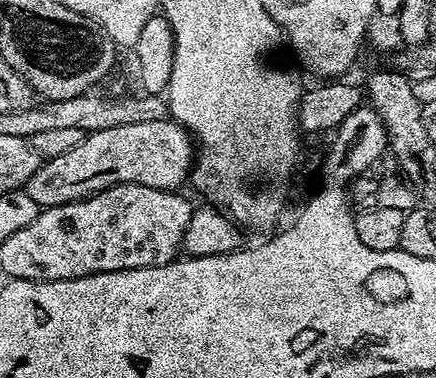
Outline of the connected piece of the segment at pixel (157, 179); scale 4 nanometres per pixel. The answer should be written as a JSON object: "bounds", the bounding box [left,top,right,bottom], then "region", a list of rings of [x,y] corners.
{"bounds":[26,116,193,208],"region":[[[165,116],[85,133],[78,148],[41,161],[34,176],[30,176],[26,189],[37,208],[77,202],[80,198],[89,198],[91,194],[122,184],[142,184],[146,188],[176,192],[183,182],[185,185],[189,181],[193,165],[192,135],[171,117]]]}

